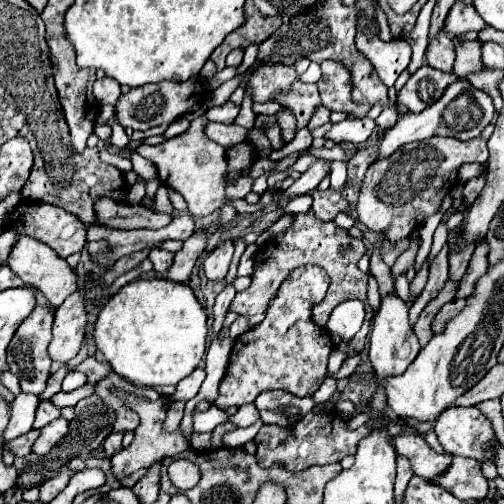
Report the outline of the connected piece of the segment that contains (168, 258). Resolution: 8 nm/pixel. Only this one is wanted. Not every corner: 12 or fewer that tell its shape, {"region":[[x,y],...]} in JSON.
{"region":[[152,248],[148,256],[156,272],[166,272],[172,266],[174,252]]}

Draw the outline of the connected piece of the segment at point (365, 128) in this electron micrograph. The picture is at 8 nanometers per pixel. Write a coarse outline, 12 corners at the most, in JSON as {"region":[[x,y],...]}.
{"region":[[370,118],[332,124],[324,140],[362,144],[374,132]]}

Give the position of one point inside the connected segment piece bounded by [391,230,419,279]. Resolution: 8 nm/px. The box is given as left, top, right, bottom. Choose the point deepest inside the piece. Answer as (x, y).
(406, 259)

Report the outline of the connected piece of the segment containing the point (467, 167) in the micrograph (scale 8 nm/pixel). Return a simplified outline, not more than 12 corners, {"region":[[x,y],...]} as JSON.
{"region":[[464,164],[458,178],[470,180],[484,172],[484,164]]}

